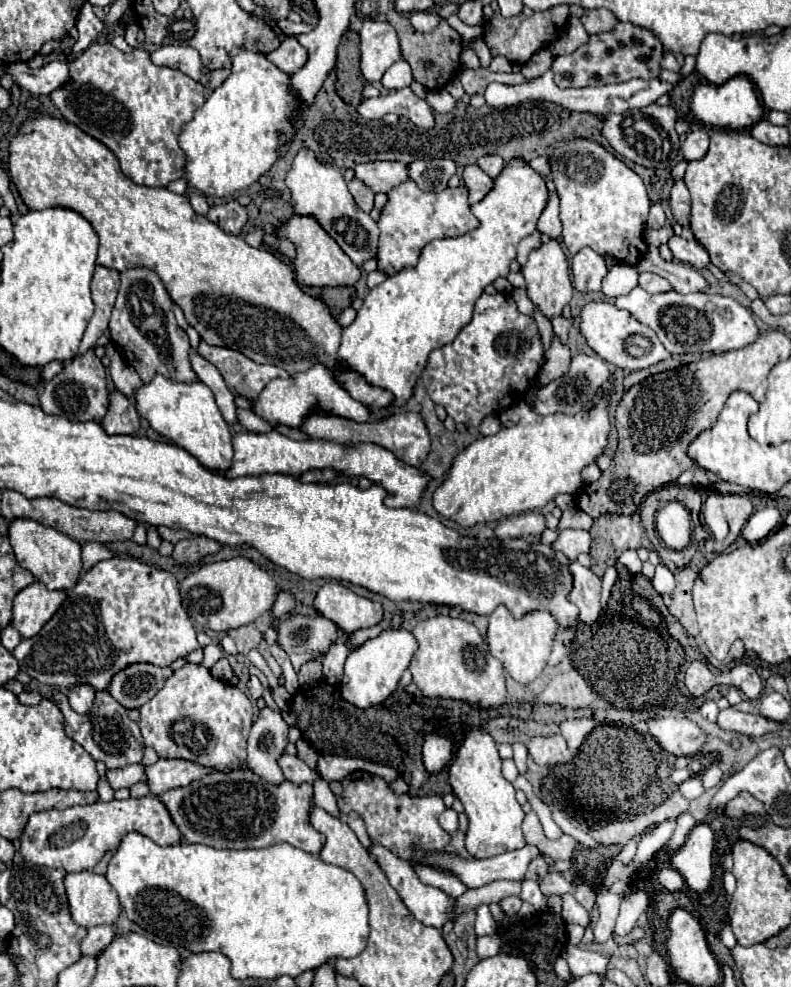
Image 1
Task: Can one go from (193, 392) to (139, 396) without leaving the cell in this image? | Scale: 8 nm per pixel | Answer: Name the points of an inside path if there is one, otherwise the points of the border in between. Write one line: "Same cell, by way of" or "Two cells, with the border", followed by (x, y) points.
Same cell, by way of (183, 389)

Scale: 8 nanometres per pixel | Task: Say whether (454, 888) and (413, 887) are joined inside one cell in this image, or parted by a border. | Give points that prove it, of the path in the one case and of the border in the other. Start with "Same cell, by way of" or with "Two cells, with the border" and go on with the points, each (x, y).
Two cells, with the border (413, 865), (415, 872), (419, 875), (419, 880), (423, 884), (428, 884), (433, 886), (433, 888), (442, 890), (454, 901)

